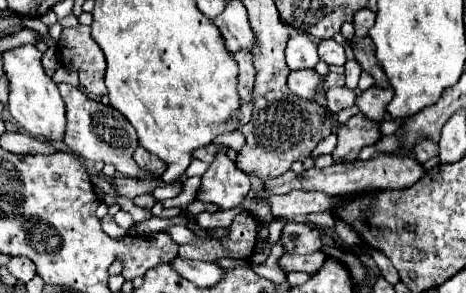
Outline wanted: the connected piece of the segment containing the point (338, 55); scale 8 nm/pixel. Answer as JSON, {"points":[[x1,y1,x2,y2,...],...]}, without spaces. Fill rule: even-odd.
{"points":[[333,38,331,40,321,40,319,42,319,58,325,64,335,64,335,66,343,66,347,62,345,58,345,48,341,44,337,44]]}

